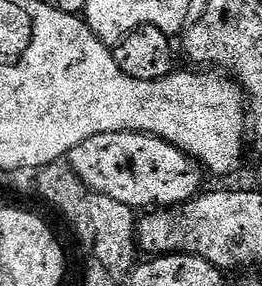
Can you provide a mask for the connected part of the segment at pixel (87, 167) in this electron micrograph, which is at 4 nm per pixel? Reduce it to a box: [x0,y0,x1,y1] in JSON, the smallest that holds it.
[67,131,203,209]

